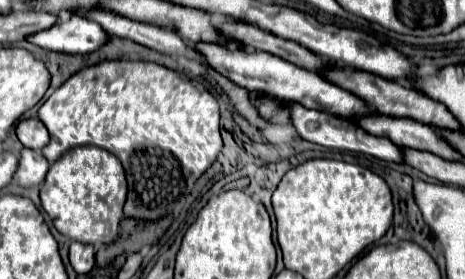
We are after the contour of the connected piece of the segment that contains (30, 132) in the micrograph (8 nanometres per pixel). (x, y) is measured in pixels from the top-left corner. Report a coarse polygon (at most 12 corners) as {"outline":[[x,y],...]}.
{"outline":[[22,119],[16,135],[24,147],[42,151],[50,141],[40,119]]}

